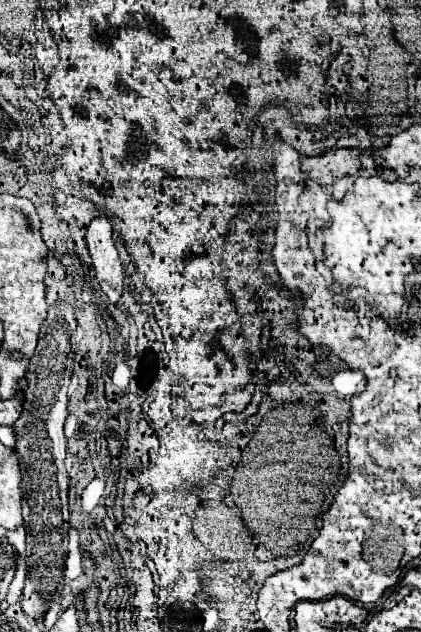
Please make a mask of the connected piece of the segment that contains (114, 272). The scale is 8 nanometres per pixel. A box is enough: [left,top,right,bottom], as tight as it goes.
[87,216,123,302]

